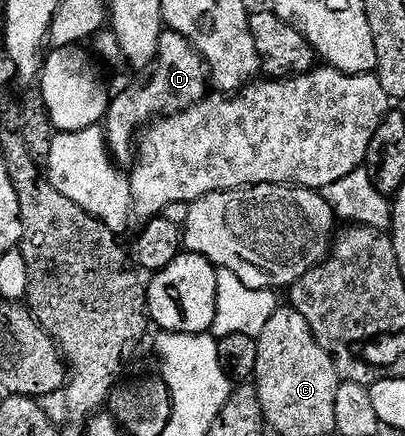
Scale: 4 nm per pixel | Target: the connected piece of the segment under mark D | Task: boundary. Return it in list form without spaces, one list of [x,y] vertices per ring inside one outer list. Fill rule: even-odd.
[[[162,30],[157,60],[151,67],[149,82],[133,86],[109,103],[109,112],[103,119],[105,139],[109,152],[118,166],[125,168],[135,158],[135,135],[158,116],[178,114],[202,102],[210,93],[211,75],[205,58],[179,32]]]

